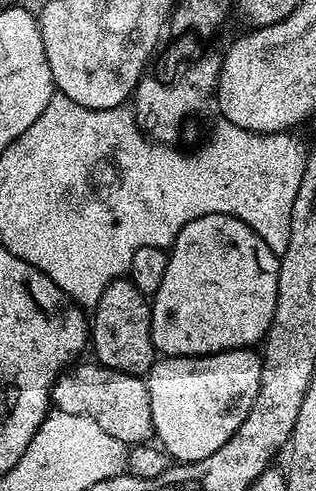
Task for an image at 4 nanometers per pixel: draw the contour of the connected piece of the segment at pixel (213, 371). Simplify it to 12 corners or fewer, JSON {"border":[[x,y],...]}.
{"border":[[251,348],[160,357],[145,378],[158,445],[213,456],[263,386]]}

